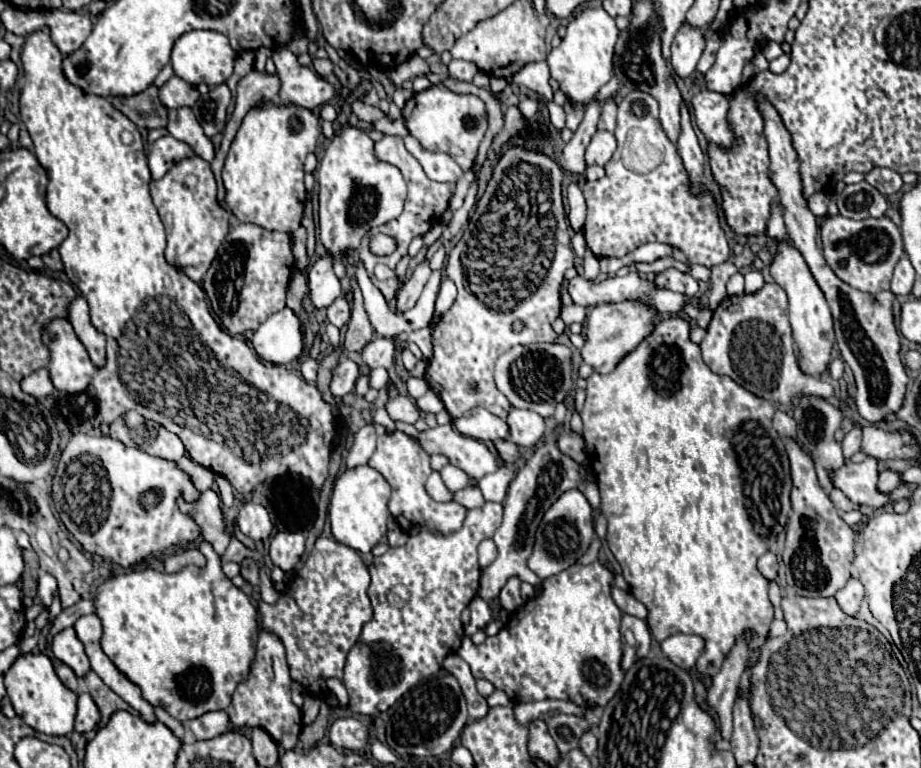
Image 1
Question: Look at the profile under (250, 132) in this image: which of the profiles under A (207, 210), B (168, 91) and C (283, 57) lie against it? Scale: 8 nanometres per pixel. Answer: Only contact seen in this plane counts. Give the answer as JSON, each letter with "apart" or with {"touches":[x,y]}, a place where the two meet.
{"A":{"touches":[228,210]},"B":"apart","C":{"touches":[298,105]}}

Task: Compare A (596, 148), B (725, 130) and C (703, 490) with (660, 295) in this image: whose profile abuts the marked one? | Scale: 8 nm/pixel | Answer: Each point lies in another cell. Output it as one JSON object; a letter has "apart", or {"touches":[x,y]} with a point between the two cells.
{"A":"apart","B":"apart","C":{"touches":[668,315]}}

